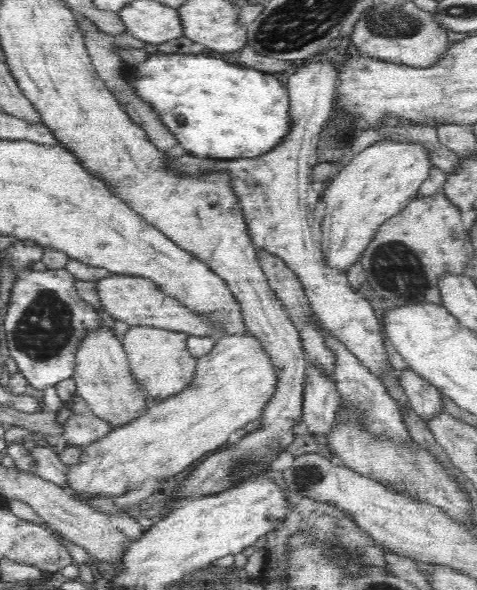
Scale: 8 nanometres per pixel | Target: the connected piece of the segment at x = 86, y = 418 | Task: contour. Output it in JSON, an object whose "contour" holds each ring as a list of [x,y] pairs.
{"contour":[[[92,412],[86,415],[72,414],[64,423],[64,435],[61,443],[67,442],[71,446],[86,447],[90,443],[101,440],[109,434],[109,424],[96,417]]]}

